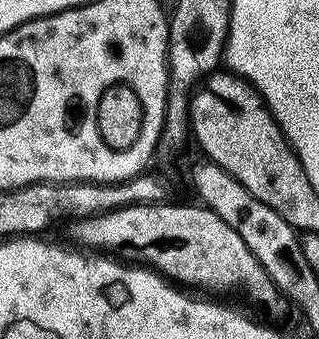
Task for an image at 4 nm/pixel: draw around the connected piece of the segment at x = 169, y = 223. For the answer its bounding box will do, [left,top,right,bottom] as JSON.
[73,202,280,306]

